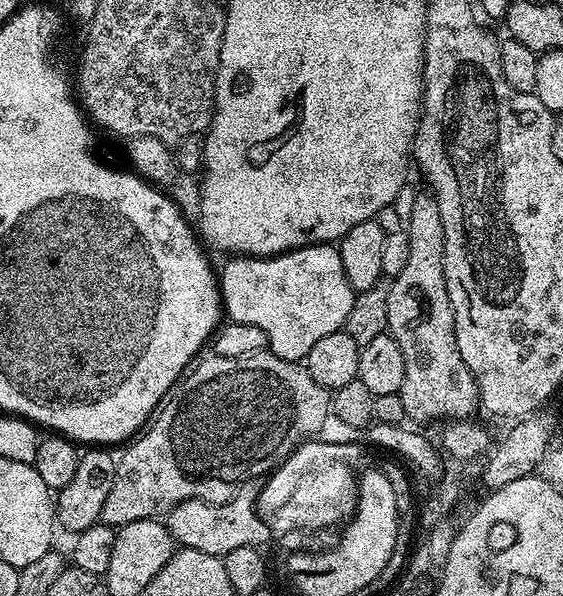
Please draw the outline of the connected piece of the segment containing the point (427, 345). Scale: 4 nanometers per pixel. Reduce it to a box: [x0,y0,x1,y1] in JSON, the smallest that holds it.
[387,194,480,421]

